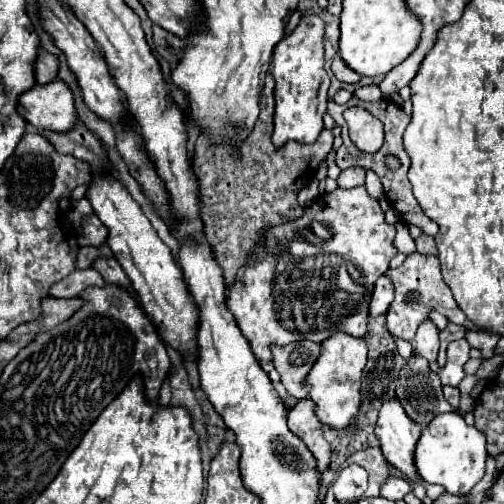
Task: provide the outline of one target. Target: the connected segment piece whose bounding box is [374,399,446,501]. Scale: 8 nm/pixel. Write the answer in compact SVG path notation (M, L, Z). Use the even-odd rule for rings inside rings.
M396 399L382 405L374 433L380 439L386 461L394 465L400 473L404 473L410 481L420 483L432 501L446 493L446 489L442 489L440 485L426 485L426 481L418 477L418 469L414 469L414 445L418 445L422 427L410 421Z

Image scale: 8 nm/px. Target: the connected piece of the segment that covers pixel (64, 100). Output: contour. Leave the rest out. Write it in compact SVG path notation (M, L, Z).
M62 81L36 85L18 101L18 111L36 129L68 133L78 121L72 89Z

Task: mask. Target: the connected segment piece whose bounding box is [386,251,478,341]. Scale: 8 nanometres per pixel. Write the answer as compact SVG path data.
M416 251L410 257L406 257L406 261L398 269L388 269L386 275L394 281L394 287L396 287L396 297L386 313L388 329L396 339L414 341L414 333L416 333L420 321L428 321L432 309L446 315L452 323L466 327L468 331L478 329L478 325L472 325L472 321L462 313L462 309L458 307L458 303L454 301L454 297L450 293L450 287L442 281L440 261L436 255L422 255Z

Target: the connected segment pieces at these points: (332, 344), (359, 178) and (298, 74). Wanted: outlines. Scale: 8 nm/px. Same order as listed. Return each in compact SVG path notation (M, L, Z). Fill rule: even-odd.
M336 333L322 343L322 353L314 363L314 369L308 373L306 381L312 385L310 399L318 405L316 413L320 421L334 429L344 429L358 415L362 395L360 395L360 377L366 365L366 343L364 339L350 337L348 333Z
M344 169L338 177L338 187L356 187L364 185L364 169Z
M304 15L298 27L284 37L274 49L272 75L276 79L276 113L274 113L274 133L272 143L282 147L286 141L312 143L324 129L322 117L326 113L326 99L330 77L324 69L324 21L318 15Z

